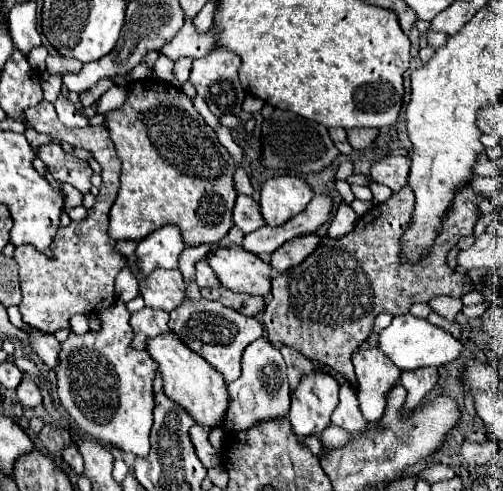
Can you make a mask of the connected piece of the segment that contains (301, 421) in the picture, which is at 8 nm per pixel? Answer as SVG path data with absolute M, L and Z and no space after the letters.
M308 373L290 397L288 419L298 437L320 435L330 425L330 415L339 402L340 385L326 373Z

